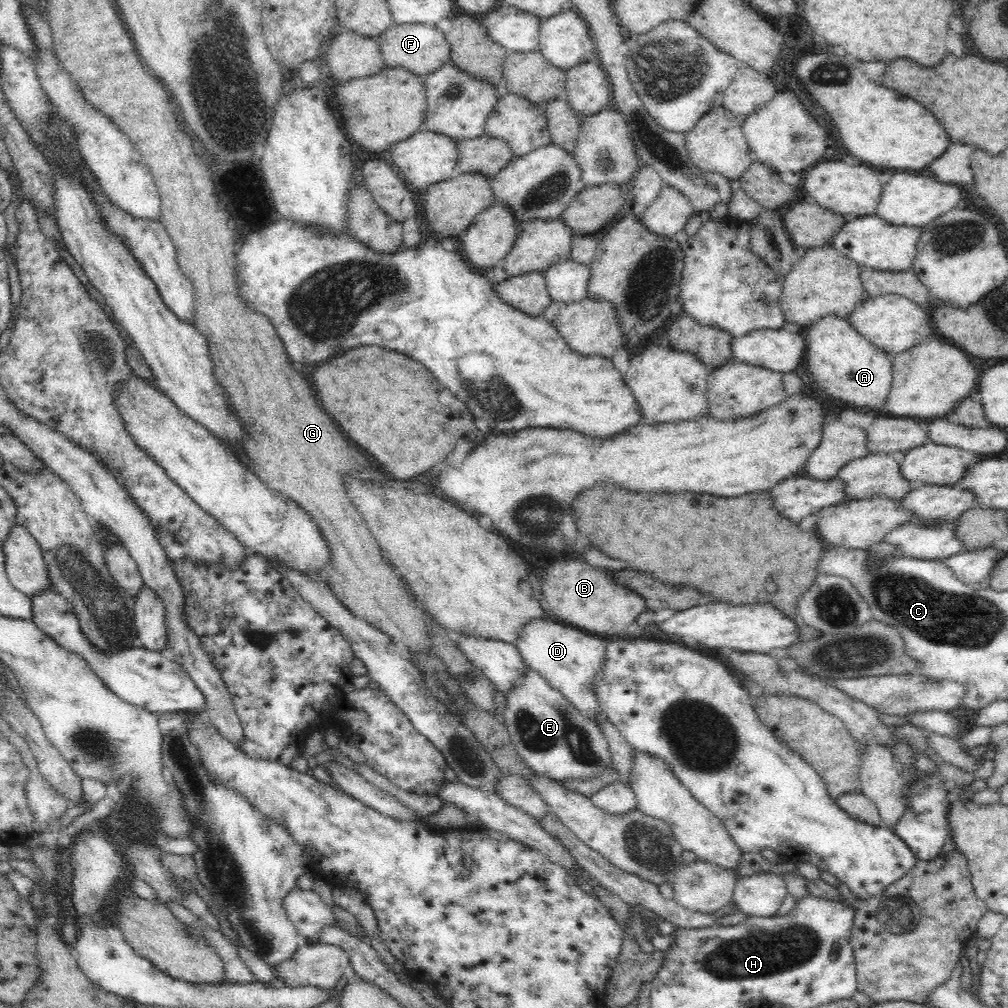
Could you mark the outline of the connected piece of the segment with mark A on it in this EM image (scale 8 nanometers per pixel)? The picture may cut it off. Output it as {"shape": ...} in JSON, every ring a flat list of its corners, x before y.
{"shape":[[836,315,824,316,824,319,819,319,812,327,804,329,803,335,806,348,805,360,800,372,808,381,808,385,810,384,820,397,830,400,834,404,845,404,846,407,852,409,879,414,891,389,893,356,864,339,848,323,847,318]]}

